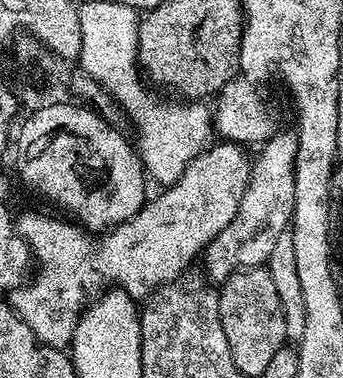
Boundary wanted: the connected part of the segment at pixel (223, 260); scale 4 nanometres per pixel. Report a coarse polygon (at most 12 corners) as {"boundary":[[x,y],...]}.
{"boundary":[[297,138],[254,153],[237,214],[201,253],[208,281],[266,265],[293,214]]}

